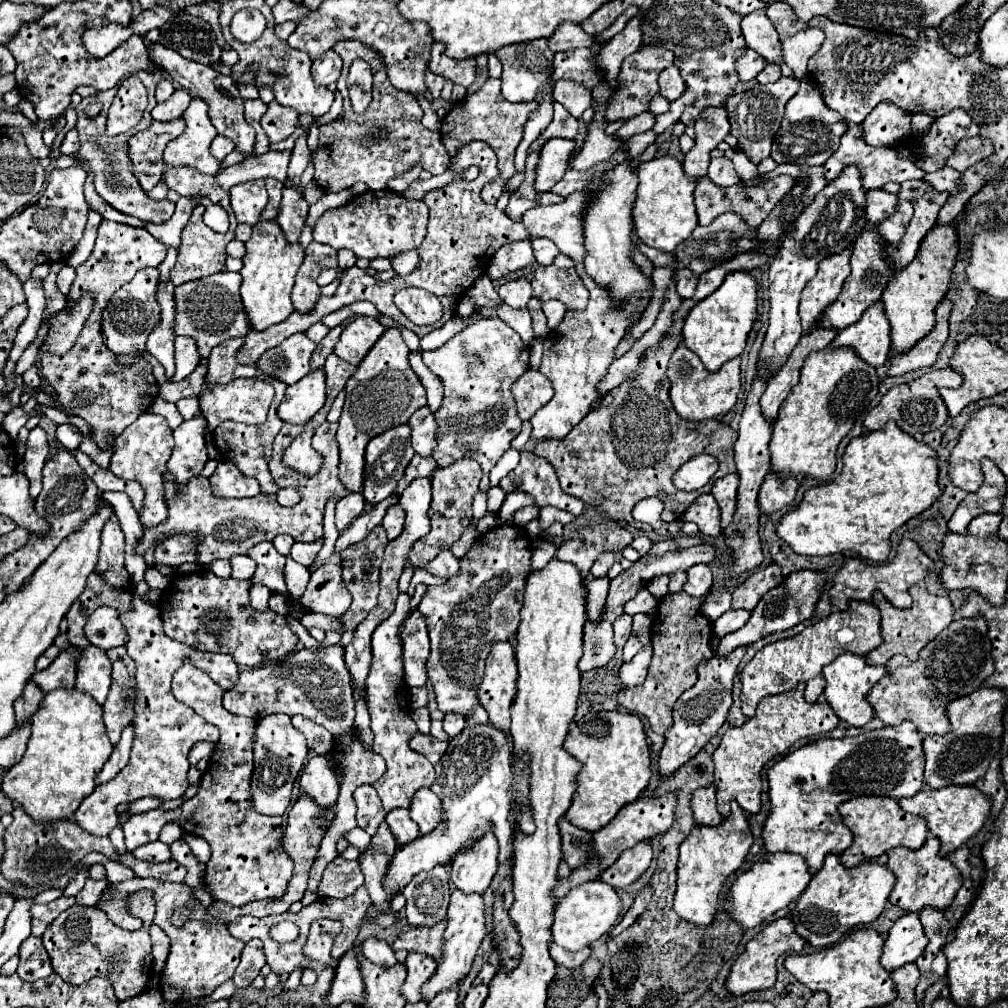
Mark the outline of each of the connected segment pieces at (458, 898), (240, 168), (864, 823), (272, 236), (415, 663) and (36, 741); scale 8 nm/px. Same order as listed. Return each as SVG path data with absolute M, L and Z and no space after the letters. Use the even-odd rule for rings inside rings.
M454 891L448 905L448 927L444 931L444 943L442 943L442 957L436 961L434 975L424 983L422 987L422 1001L430 1003L438 993L456 987L472 969L474 955L484 939L486 927L484 927L484 903L480 895L464 895L462 891Z
M268 151L264 155L252 155L250 159L244 159L242 163L222 169L216 175L216 181L224 191L230 191L230 187L238 183L246 183L252 179L264 179L274 177L278 181L286 181L286 169L290 161L292 151Z
M854 797L838 807L844 825L852 831L854 843L840 855L840 863L848 869L876 859L882 853L886 853L892 847L906 847L910 851L916 851L922 847L928 835L928 827L924 827L924 819L916 815L908 815L900 811L900 805L896 799L890 797Z
M262 219L252 227L252 237L246 243L246 255L242 259L244 267L240 271L242 275L240 295L244 301L244 309L252 319L254 331L262 331L274 323L280 323L294 311L290 293L294 287L294 277L302 265L302 259L304 249L300 247L300 243L288 243L276 221Z
M412 611L406 619L406 627L402 631L404 639L404 681L408 687L426 685L426 659L430 655L428 629L424 623L424 615L420 611Z
M50 691L44 695L30 723L32 735L26 753L22 761L4 775L2 791L20 803L36 823L68 819L82 799L94 791L94 777L112 755L112 743L102 723L102 707L88 693Z

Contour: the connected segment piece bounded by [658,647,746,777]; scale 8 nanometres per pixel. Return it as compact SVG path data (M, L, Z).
M746 647L732 651L728 657L714 657L708 663L700 665L698 671L698 681L692 689L684 691L684 695L676 701L674 705L674 725L666 733L666 743L660 751L658 759L658 773L668 777L672 775L678 767L688 763L722 727L726 713L732 705L732 679L736 675L736 669L746 653Z

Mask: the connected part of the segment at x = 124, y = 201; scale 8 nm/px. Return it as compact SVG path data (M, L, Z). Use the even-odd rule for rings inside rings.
M120 82L116 87L109 89L108 91L98 92L93 97L86 97L80 101L80 105L76 105L76 113L78 113L78 125L76 125L76 131L78 131L78 137L82 141L82 147L80 147L80 157L88 163L88 167L92 169L94 173L94 185L96 185L96 193L110 205L114 207L116 211L124 213L124 215L132 215L132 217L138 217L142 221L150 221L150 223L164 223L168 221L172 215L174 215L174 203L170 201L152 201L148 199L146 191L140 189L140 185L136 183L134 175L132 175L132 169L130 169L130 163L128 163L128 153L126 153L126 143L128 143L128 135L134 135L134 131L130 133L124 133L124 135L116 135L116 137L108 137L105 129L105 117L108 114L113 99L120 87ZM92 101L99 101L103 103L102 113L100 117L96 119L88 119L84 115L84 107L90 105Z

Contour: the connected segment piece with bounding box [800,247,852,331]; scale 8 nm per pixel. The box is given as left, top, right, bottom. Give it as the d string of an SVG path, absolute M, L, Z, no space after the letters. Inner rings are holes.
M852 247L822 259L818 265L818 273L802 289L800 319L804 331L812 331L816 319L820 319L820 311L824 311L824 307L832 303L836 295L840 295L840 287L850 275L850 255L852 255Z

